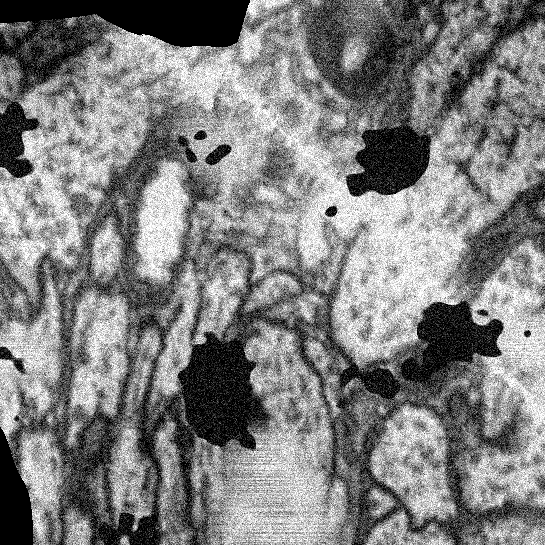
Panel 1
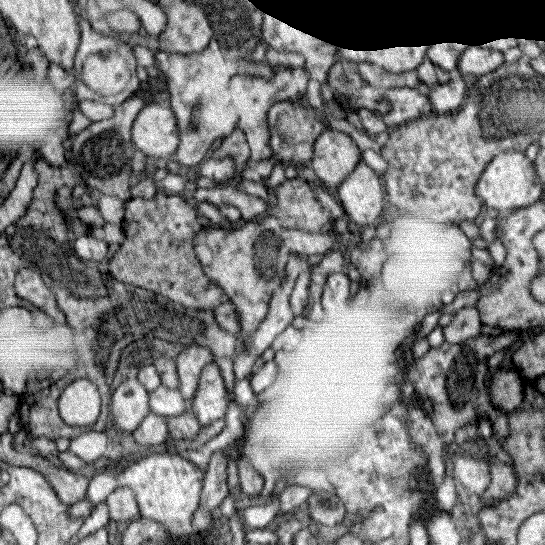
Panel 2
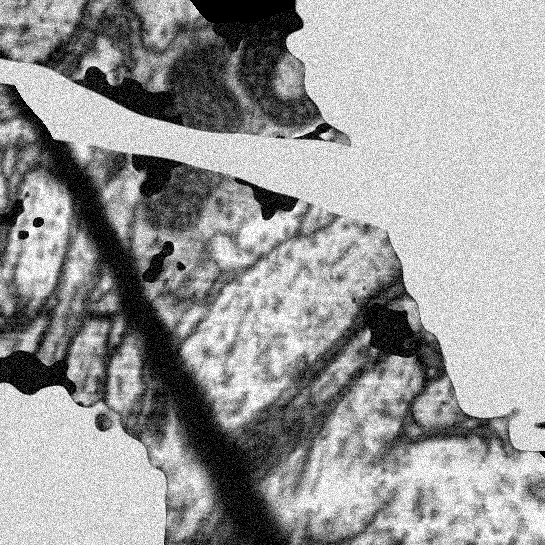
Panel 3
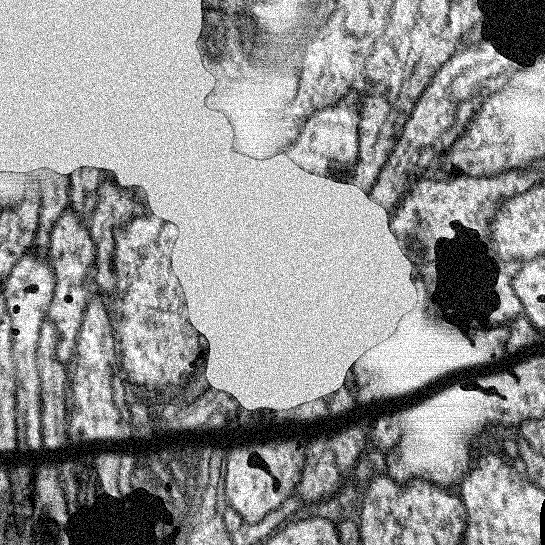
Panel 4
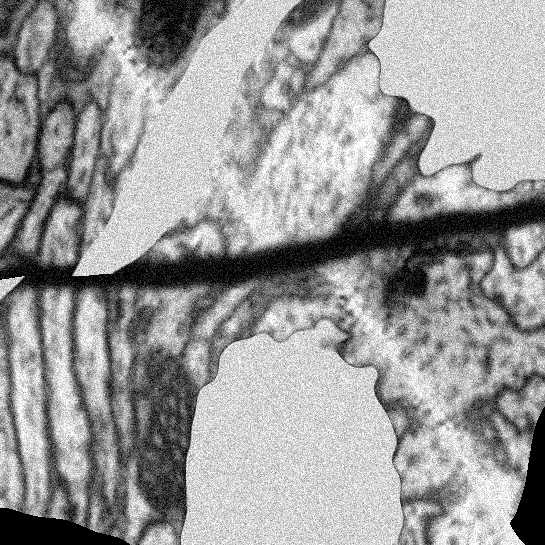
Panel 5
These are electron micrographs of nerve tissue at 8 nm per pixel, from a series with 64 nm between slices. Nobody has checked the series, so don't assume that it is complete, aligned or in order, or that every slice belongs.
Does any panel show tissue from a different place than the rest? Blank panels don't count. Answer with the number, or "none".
2

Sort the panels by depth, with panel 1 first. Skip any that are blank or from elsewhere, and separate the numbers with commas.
1, 3, 5, 4

